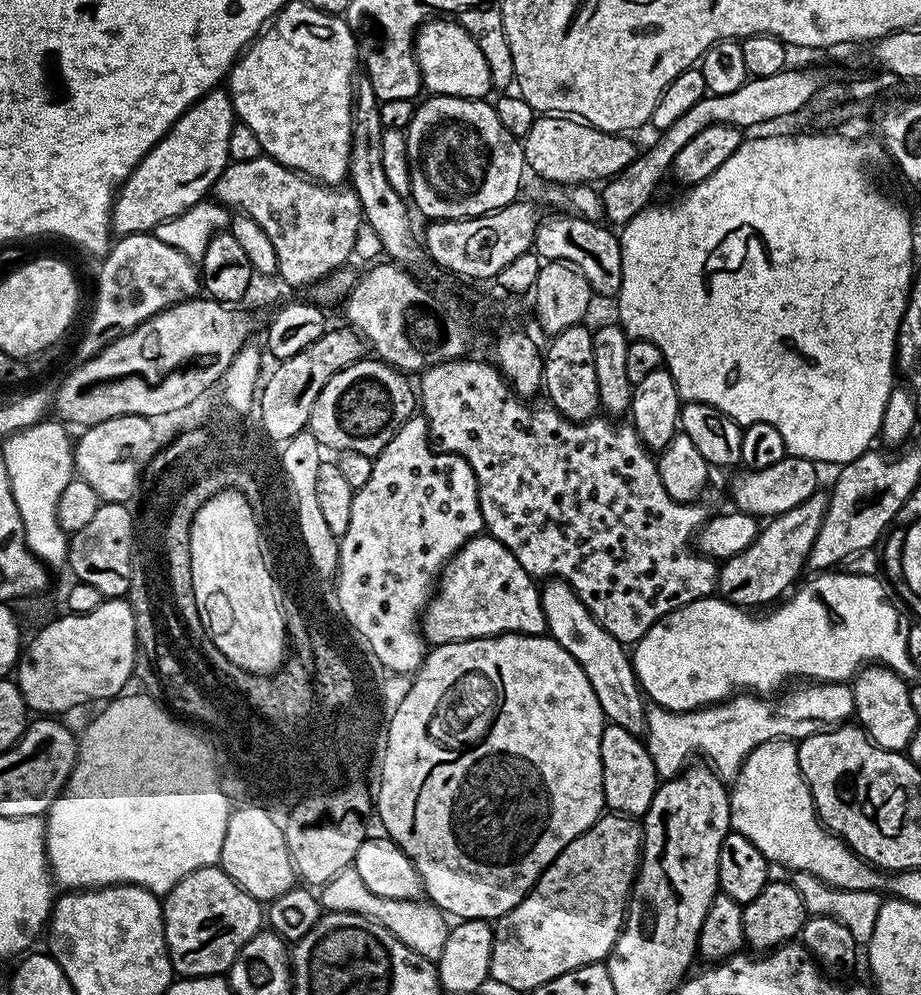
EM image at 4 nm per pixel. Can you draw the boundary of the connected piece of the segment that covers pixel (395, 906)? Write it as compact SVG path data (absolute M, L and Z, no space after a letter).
M354 866L343 868L330 882L319 889L320 907L324 912L349 912L378 921L398 942L402 942L414 954L436 962L442 954L442 946L446 946L446 938L450 927L445 913L435 904L418 900L399 900L398 898L382 898L382 894L374 894L374 890L366 887L366 882L358 878L358 870Z

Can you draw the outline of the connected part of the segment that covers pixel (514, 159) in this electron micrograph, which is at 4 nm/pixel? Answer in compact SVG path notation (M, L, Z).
M433 96L427 97L428 101L423 105L422 103L417 107L414 118L408 123L406 135L408 137L408 159L424 167L424 176L428 179L428 184L420 184L420 182L413 183L412 195L410 197L411 203L421 212L422 215L428 216L429 221L434 220L465 220L467 216L481 216L487 212L493 212L499 208L505 208L506 205L513 203L521 195L520 179L523 178L524 172L526 176L526 165L524 162L524 146L519 139L516 140L508 133L506 125L500 121L500 116L494 109L488 105L487 99L483 100L467 100L461 96Z

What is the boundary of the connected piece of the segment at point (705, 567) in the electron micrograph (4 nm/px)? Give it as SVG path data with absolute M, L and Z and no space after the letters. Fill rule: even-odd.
M472 359L447 360L419 373L418 404L422 409L424 419L428 421L431 439L443 451L460 456L470 466L476 479L480 513L484 519L487 535L502 542L502 546L506 546L506 550L510 550L510 554L514 554L514 558L518 558L518 562L522 566L522 570L526 570L526 574L530 574L533 578L544 576L543 578L564 580L576 591L578 598L586 606L586 610L592 612L593 618L625 646L635 645L636 641L641 640L646 634L646 630L650 630L650 626L654 626L654 622L658 622L662 617L670 615L674 610L678 610L690 602L705 600L706 597L717 591L717 561L709 560L707 556L701 556L694 547L694 537L700 531L704 521L709 519L710 512L703 508L703 503L683 504L670 498L670 494L666 494L666 486L662 486L662 478L656 469L653 453L640 441L640 436L631 423L613 423L608 418L603 418L604 420L593 418L584 420L581 424L575 424L572 420L567 420L557 408L547 402L532 405L532 402L517 396L495 363L488 361L487 364L484 360Z

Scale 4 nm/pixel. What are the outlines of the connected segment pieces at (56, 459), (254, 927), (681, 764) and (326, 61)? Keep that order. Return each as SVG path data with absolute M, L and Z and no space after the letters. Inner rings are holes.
M45 418L39 424L26 430L14 433L3 441L2 458L6 462L6 474L10 482L10 490L14 494L14 502L18 506L18 514L22 520L28 549L44 561L49 569L64 568L68 558L69 533L62 530L58 522L58 498L62 498L62 490L74 478L74 440L68 437L69 429L59 419Z
M219 866L199 868L163 897L164 941L177 977L218 976L227 973L234 958L261 931L266 916L261 901L242 890Z
M804 682L801 685L801 688L789 687L779 698L765 698L760 694L737 694L719 704L713 704L707 708L697 708L695 712L671 712L665 708L649 707L647 709L646 743L650 758L654 762L657 777L661 781L673 780L674 777L684 771L689 761L696 758L691 758L691 756L700 755L705 756L705 758L700 758L711 765L721 780L732 782L735 781L737 774L740 772L742 762L746 762L746 758L758 746L762 746L771 740L799 742L816 732L835 728L853 719L856 710L854 694L847 683Z
M288 2L276 13L274 19L265 27L264 31L252 41L250 47L241 55L240 59L233 64L231 72L226 77L226 91L232 97L237 121L250 126L250 130L254 130L258 142L262 142L264 155L271 156L279 164L293 168L295 172L299 172L321 184L340 186L350 176L348 167L352 158L352 106L354 103L354 81L357 79L356 62L358 66L357 36L352 32L351 26L343 15L320 12L317 8L310 7L307 2L300 2L300 4Z

